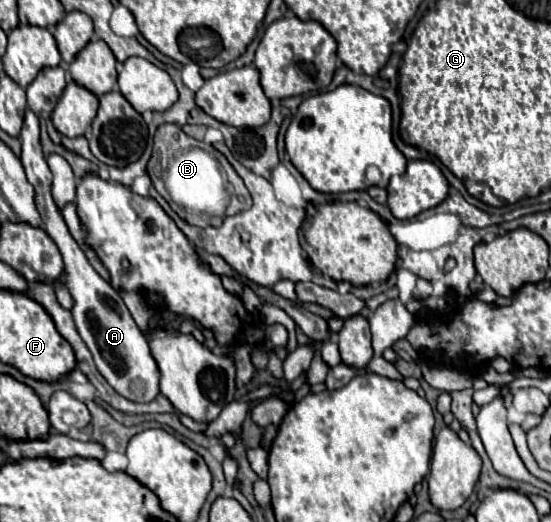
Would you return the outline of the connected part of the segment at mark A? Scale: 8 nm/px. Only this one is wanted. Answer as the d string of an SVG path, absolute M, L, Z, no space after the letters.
M27 109L25 123L23 123L19 139L21 139L21 145L23 145L21 163L25 167L29 183L35 189L35 203L37 203L37 211L41 213L41 219L43 219L43 229L57 243L57 247L63 255L65 285L67 285L67 289L73 297L73 303L75 303L71 313L73 313L73 319L75 319L75 325L77 325L77 331L79 331L81 339L89 347L99 373L105 377L105 381L119 395L123 395L125 399L135 401L135 403L153 401L161 393L159 391L157 361L153 359L149 343L143 337L143 333L139 331L139 327L135 325L129 309L125 307L125 303L121 299L121 295L91 267L85 253L77 245L77 241L71 237L71 233L69 233L69 229L63 221L61 209L55 205L55 201L51 197L51 171L49 171L47 159L41 151L41 143L39 143L39 119L29 109Z

